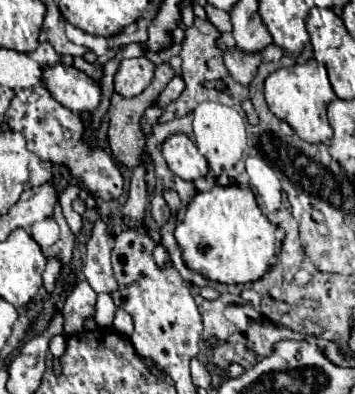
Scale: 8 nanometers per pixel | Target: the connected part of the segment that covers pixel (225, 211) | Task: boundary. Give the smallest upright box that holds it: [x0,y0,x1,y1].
[174,186,274,284]

